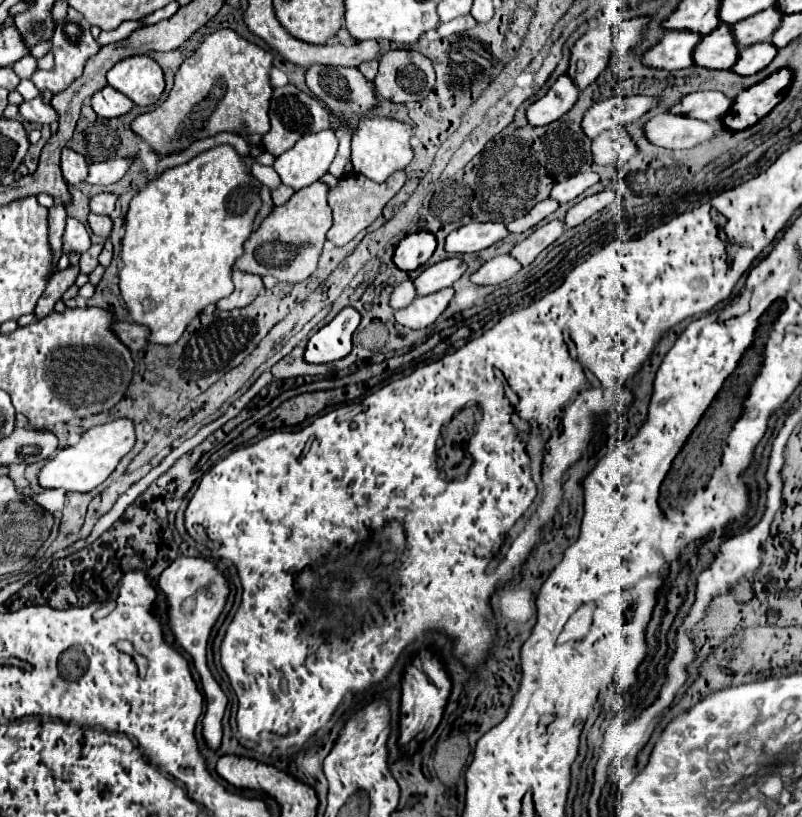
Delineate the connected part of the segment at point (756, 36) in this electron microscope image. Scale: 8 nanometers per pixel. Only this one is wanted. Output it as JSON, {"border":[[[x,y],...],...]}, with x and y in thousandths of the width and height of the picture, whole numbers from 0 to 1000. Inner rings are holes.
{"border":[[[963,9],[933,21],[930,26],[913,28],[910,38],[915,43],[918,58],[923,60],[940,53],[958,53],[963,48],[963,40],[968,38],[968,31],[973,31],[973,21],[975,16],[968,13],[968,9]]]}

